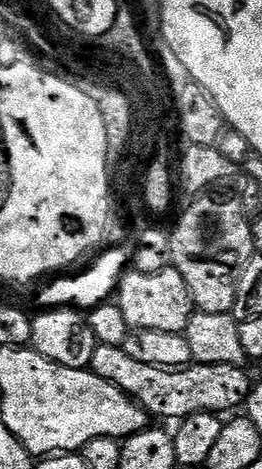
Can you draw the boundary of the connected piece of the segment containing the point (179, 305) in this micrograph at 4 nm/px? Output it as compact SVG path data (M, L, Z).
M165 267L160 273L140 273L130 269L116 288L116 302L120 313L135 331L156 329L159 333L183 333L196 310L184 277L175 267Z

